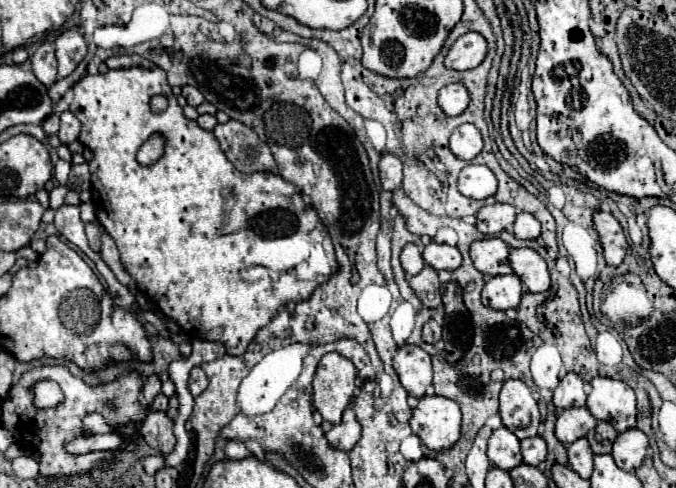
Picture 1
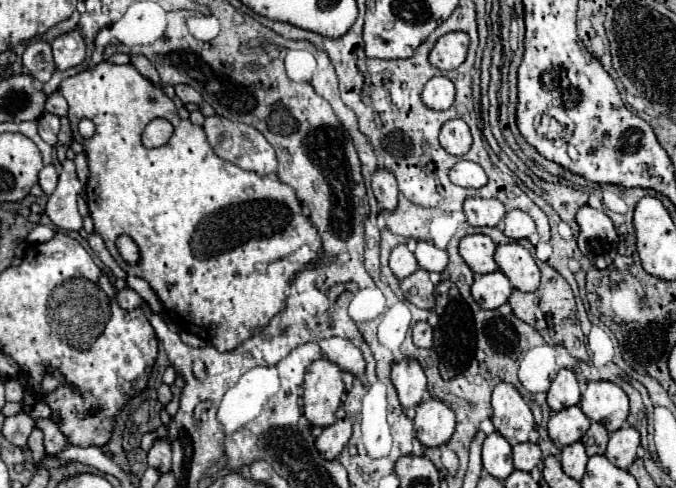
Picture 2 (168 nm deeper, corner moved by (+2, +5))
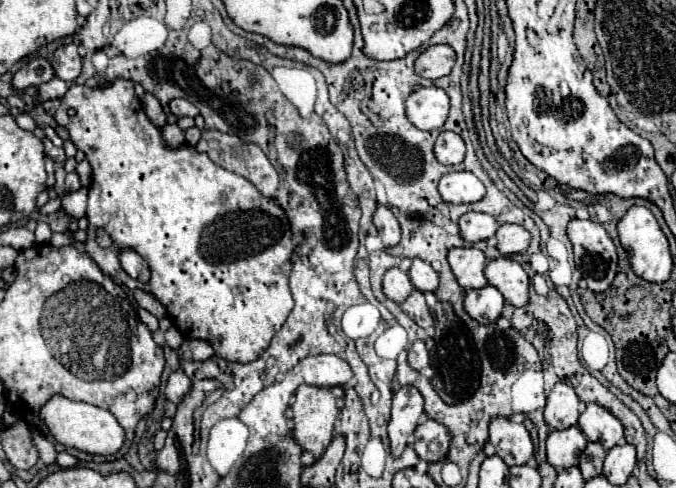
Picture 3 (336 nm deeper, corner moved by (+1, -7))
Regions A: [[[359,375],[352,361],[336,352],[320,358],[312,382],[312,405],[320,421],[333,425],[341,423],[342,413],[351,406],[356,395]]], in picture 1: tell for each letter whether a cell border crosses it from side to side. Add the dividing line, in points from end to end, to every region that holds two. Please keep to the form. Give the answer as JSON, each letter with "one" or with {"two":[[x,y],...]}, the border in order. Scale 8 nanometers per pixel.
{"A":"one"}

